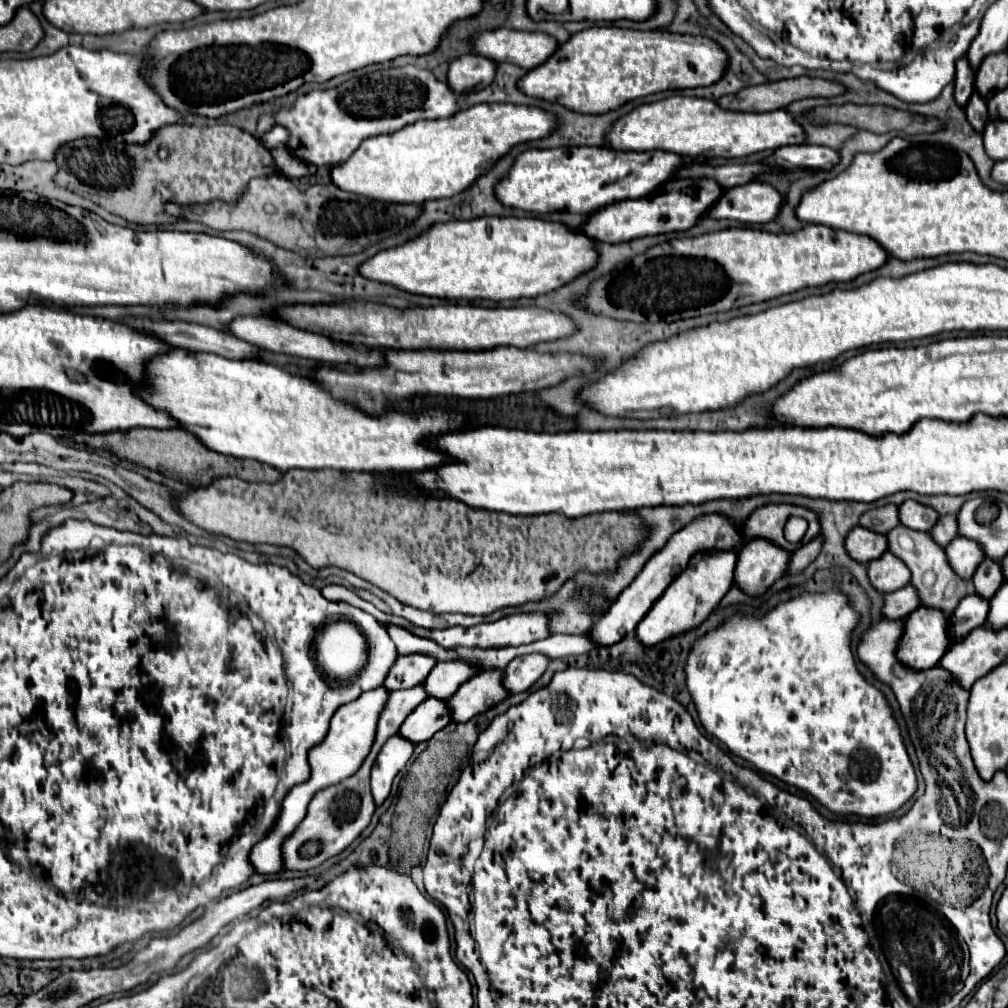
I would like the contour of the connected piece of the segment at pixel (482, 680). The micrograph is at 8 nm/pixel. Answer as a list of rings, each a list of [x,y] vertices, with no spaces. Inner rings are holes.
[[[491,669],[491,673],[479,671],[475,677],[465,681],[449,699],[453,721],[469,721],[471,717],[495,707],[497,703],[511,697],[503,685],[503,671]]]

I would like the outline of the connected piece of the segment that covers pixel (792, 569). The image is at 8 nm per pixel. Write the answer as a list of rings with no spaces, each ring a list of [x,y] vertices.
[[[819,535],[819,537],[815,537],[815,539],[811,539],[809,543],[805,543],[803,547],[799,547],[799,549],[795,551],[791,563],[789,563],[787,573],[799,573],[799,571],[803,571],[803,569],[819,555],[821,545],[823,545],[823,537]]]

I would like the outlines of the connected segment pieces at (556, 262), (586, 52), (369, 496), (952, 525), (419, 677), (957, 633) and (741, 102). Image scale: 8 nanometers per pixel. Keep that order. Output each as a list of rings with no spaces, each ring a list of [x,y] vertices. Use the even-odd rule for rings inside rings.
[[[477,217],[471,221],[449,221],[435,223],[425,229],[415,239],[405,241],[403,245],[379,251],[363,265],[359,265],[359,275],[369,281],[379,281],[385,285],[395,285],[401,291],[425,297],[439,299],[489,299],[489,301],[509,301],[521,297],[537,297],[549,293],[579,273],[595,267],[597,253],[595,241],[567,229],[561,223],[541,221],[533,217]]]
[[[591,27],[559,45],[545,63],[517,81],[517,89],[535,99],[567,105],[567,109],[579,113],[607,113],[651,93],[711,85],[721,77],[725,63],[727,55],[723,49],[705,37]]]
[[[291,469],[277,483],[249,483],[239,477],[221,477],[211,485],[173,497],[173,505],[187,521],[209,533],[249,543],[289,545],[315,569],[329,565],[347,569],[401,603],[433,613],[489,615],[507,605],[537,601],[557,591],[577,571],[601,573],[615,569],[617,559],[635,551],[643,537],[639,517],[631,513],[593,513],[577,519],[567,519],[559,513],[515,517],[469,509],[453,499],[385,493],[371,487],[375,483],[377,477],[371,477],[371,473]]]
[[[947,515],[941,517],[937,521],[937,525],[931,529],[931,537],[939,543],[939,545],[947,545],[949,541],[953,541],[959,535],[959,523],[957,523],[957,515]]]
[[[411,653],[411,655],[401,655],[397,657],[395,665],[391,667],[387,679],[385,679],[385,687],[391,691],[397,689],[409,689],[413,685],[419,685],[421,681],[425,681],[427,673],[435,667],[435,659],[427,653]]]
[[[967,595],[957,609],[951,615],[951,637],[961,639],[969,635],[969,631],[977,629],[979,625],[985,625],[989,615],[989,601],[983,601],[983,597]]]
[[[795,77],[795,79],[781,79],[773,83],[751,85],[741,89],[733,95],[723,95],[717,103],[721,109],[733,111],[753,111],[765,113],[783,109],[789,103],[805,97],[835,97],[841,95],[845,89],[837,83],[829,83],[823,79],[813,77]]]

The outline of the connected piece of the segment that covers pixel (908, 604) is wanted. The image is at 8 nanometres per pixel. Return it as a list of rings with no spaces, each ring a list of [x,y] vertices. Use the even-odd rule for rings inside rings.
[[[907,585],[905,589],[885,595],[883,615],[887,619],[903,619],[907,617],[907,613],[911,613],[911,609],[917,609],[917,607],[919,607],[919,593],[915,593],[915,589]]]

